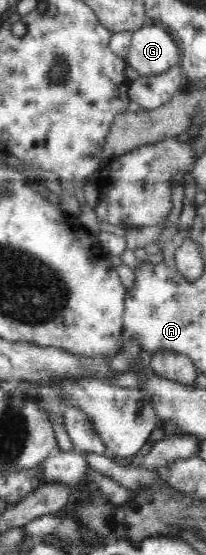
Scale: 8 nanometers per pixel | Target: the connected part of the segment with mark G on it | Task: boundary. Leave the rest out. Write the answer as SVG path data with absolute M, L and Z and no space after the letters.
M162 24L142 26L132 33L132 42L124 58L140 75L151 75L175 67L181 60L180 50Z

